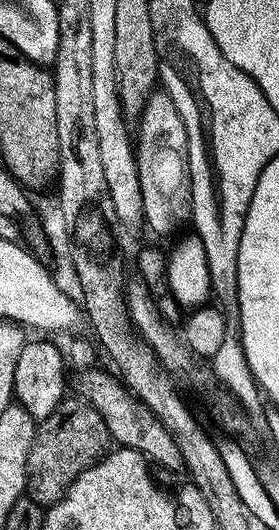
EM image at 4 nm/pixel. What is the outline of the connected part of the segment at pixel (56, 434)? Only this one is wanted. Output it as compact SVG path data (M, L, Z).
M64 398L53 414L38 421L33 446L27 455L26 495L44 506L57 503L93 461L103 459L112 444L105 418L101 418L93 405L82 398Z

